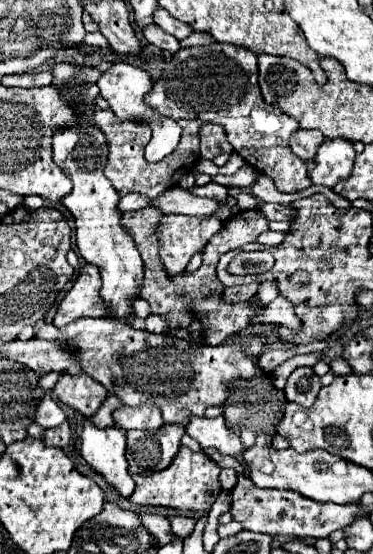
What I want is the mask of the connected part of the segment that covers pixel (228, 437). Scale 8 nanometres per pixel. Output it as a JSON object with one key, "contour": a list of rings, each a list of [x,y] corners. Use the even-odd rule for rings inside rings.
{"contour":[[[191,417],[191,423],[187,425],[187,433],[193,439],[197,439],[203,449],[213,447],[231,457],[243,457],[245,453],[245,445],[231,429],[227,429],[223,417],[215,417],[215,419]]]}

